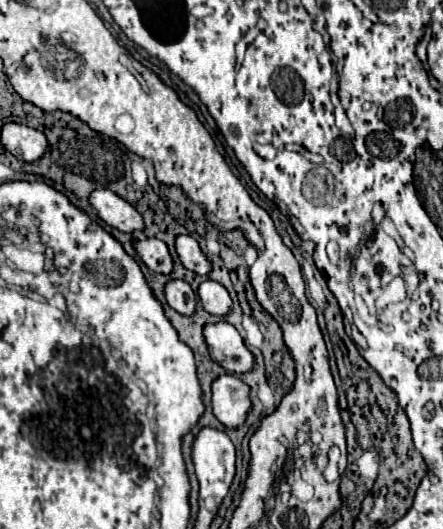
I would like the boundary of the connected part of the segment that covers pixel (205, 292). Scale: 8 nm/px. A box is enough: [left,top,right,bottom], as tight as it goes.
[196,280,232,316]

